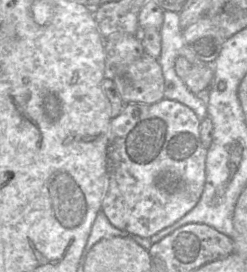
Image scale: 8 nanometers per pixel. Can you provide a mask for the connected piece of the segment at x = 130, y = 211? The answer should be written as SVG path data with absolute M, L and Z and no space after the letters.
M165 98L153 104L125 104L122 112L118 116L111 119L107 145L108 187L102 201L100 212L107 217L109 222L114 227L138 237L150 238L151 236L177 222L197 205L203 193L206 182L205 168L207 156L207 148L203 146L200 139L200 123L201 120L192 109L177 101L168 100Z

